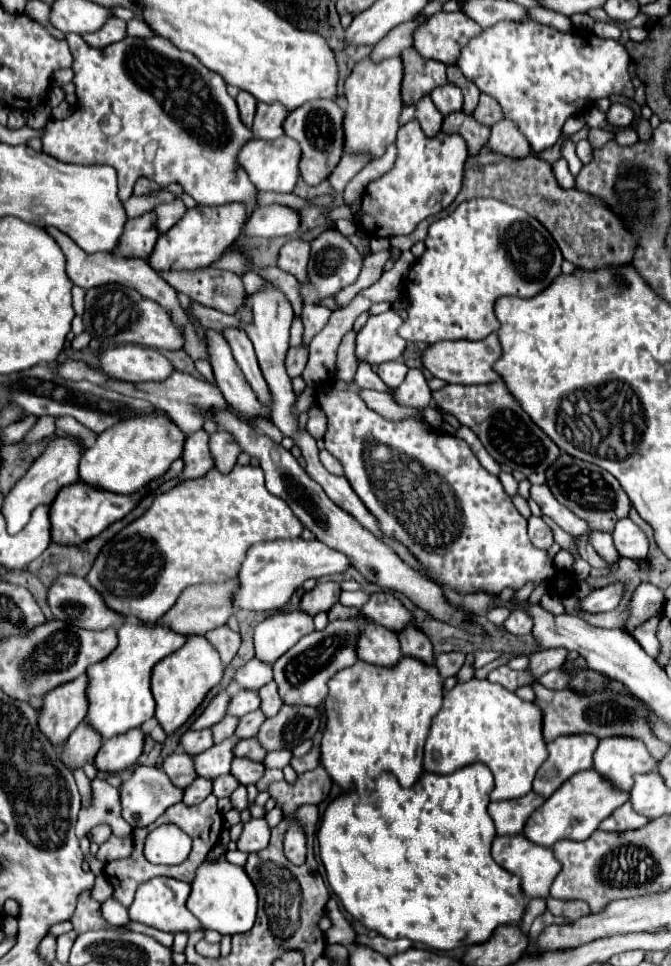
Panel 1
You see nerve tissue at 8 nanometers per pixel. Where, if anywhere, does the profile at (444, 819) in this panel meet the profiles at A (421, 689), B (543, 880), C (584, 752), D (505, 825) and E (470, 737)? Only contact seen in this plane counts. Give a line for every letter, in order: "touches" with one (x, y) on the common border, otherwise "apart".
A: touches (378, 778)
B: touches (507, 870)
C: apart
D: touches (491, 818)
E: touches (466, 766)

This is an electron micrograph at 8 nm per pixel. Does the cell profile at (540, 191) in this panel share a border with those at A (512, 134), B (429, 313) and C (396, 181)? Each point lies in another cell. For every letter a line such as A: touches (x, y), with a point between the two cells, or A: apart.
A: touches (505, 155)
B: touches (525, 212)
C: touches (462, 178)

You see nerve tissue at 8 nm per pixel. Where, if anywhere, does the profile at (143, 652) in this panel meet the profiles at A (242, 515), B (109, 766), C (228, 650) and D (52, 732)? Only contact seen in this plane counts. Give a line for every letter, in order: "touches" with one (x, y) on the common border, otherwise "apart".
A: touches (139, 621)
B: touches (123, 732)
C: apart
D: touches (86, 696)

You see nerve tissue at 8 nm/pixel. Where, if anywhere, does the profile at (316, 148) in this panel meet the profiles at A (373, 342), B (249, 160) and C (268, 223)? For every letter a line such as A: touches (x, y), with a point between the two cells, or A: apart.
A: apart
B: touches (299, 150)
C: apart

